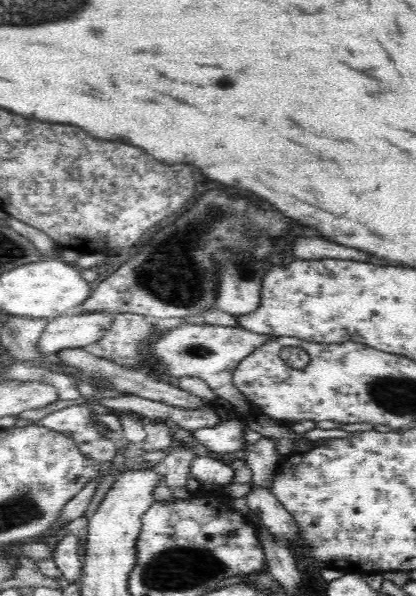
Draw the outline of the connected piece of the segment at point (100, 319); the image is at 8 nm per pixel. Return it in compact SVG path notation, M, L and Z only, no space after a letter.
M71 311L68 314L60 315L51 319L42 331L37 342L40 352L52 357L60 350L66 348L81 348L87 344L99 341L105 335L106 329L111 325L113 318L118 315L113 312L80 312Z

